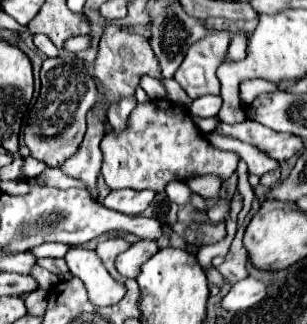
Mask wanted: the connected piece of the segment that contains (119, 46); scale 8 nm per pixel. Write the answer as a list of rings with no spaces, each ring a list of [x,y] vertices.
[[[105,26],[105,32],[103,32],[103,38],[99,42],[99,50],[97,50],[97,58],[93,62],[93,76],[101,82],[101,88],[103,88],[103,98],[105,98],[105,104],[103,104],[103,114],[107,114],[107,110],[121,98],[127,98],[127,96],[133,96],[135,94],[135,88],[137,88],[137,82],[143,74],[149,74],[157,80],[163,82],[167,94],[171,96],[171,100],[179,106],[185,106],[189,108],[191,106],[191,98],[185,94],[185,90],[175,82],[175,80],[163,80],[159,78],[159,64],[155,64],[155,54],[151,52],[151,46],[147,44],[147,38],[139,36],[139,34],[133,34],[133,32],[127,32],[127,30],[121,30],[117,26]]]

